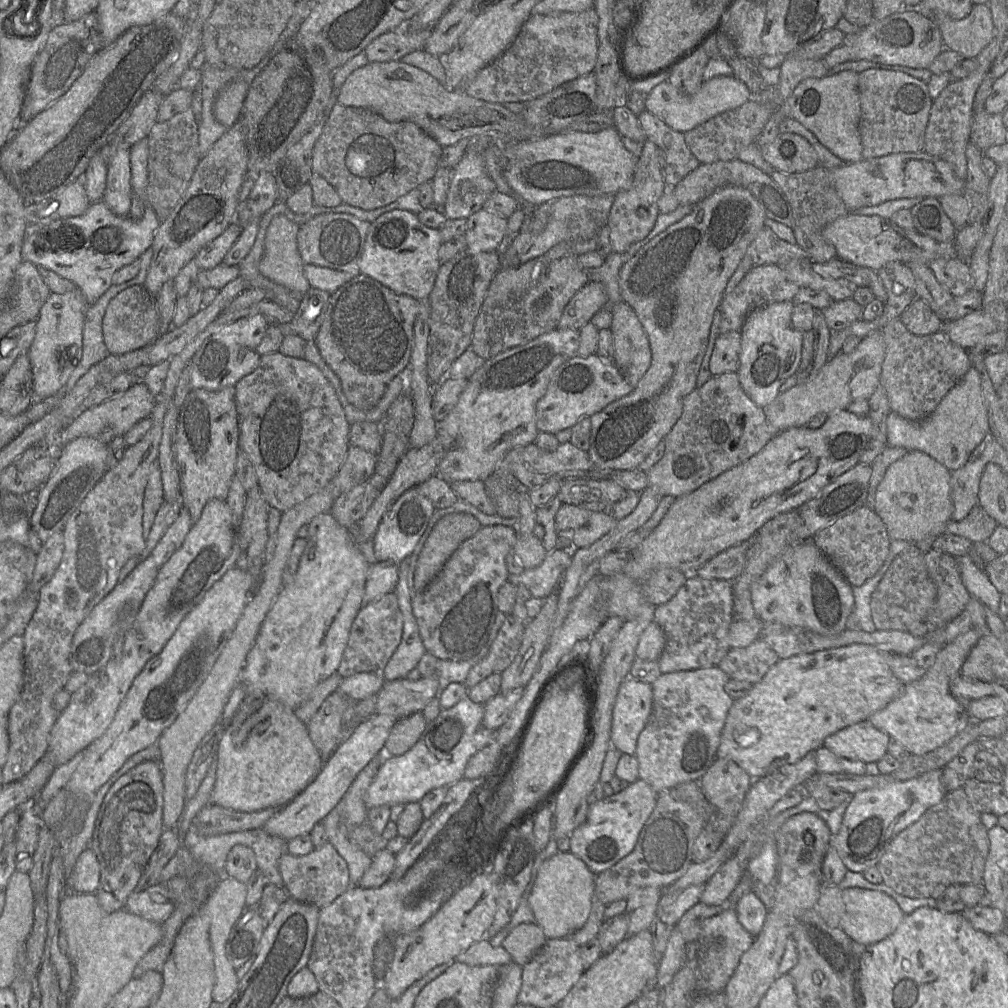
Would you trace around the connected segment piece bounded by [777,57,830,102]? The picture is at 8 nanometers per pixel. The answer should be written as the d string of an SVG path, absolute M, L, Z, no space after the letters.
M787 57L780 66L780 81L777 86L779 99L784 102L803 80L825 77L829 72L823 59Z

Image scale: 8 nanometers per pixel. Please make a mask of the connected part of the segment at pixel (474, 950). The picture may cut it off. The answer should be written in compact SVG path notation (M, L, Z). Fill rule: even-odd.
M481 939L456 956L455 961L468 965L503 966L512 961L512 956L501 946L493 946L489 940Z

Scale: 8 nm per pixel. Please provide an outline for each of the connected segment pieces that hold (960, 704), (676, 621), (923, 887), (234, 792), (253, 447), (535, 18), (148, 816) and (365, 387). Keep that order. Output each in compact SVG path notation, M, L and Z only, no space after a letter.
M974 627L959 635L953 641L942 646L935 661L920 679L905 684L903 691L883 709L868 717L868 721L877 729L888 734L906 748L912 755L922 755L944 745L969 721L965 702L952 695L949 689L950 680L961 674L962 666L983 635Z
M691 574L687 577L685 584L678 590L678 592L674 595L674 597L671 600L669 600L666 604L659 605L655 608L654 622L659 624L665 635L665 646L662 651L662 654L658 659L661 674L680 672L680 671L690 671L690 670L697 670L697 669L717 666L720 660L729 652L731 648L728 643L728 634L729 634L729 627L731 625L731 622L733 621L733 610L734 610L732 584L733 581L718 580L718 579L703 579L696 575Z
M957 788L954 791L947 792L943 799L936 805L929 808L916 822L908 826L906 829L901 831L896 835L889 844L885 847L885 851L882 854L877 868L881 873L883 878L883 884L892 888L895 892L902 896L910 898L929 898L934 899L939 898L945 889L950 885L968 885L968 884L982 884L984 878L984 868L985 861L989 853L989 838L988 838L988 829L981 821L981 813L978 812L969 802L967 795L964 789Z
M259 698L258 701L262 701L261 706L253 714L245 718L245 722L243 722L240 726L233 725L233 721L231 720L227 723L217 749L216 780L211 794L211 803L236 812L254 812L267 808L284 807L316 778L325 762L320 756L318 750L315 748L309 736L306 724L296 716L293 709L273 699Z
M280 352L261 356L255 371L235 386L239 448L250 459L261 493L269 506L281 513L325 488L343 465L350 446L350 424L330 382L311 362Z
M594 6L578 13L531 15L523 24L510 47L494 62L481 69L462 90L469 96L487 102L525 104L556 87L593 72L598 55L598 16Z
M146 760L124 773L110 787L103 799L92 836L91 848L100 865L100 882L95 895L101 908L108 913L125 907L129 894L134 891L151 855L159 844L165 830L163 791L161 763L156 760Z
M362 273L329 295L327 311L314 342L324 361L338 376L347 400L354 407L361 410L374 408L391 380L407 367L413 347L414 322L419 309L419 301L415 298L398 294Z

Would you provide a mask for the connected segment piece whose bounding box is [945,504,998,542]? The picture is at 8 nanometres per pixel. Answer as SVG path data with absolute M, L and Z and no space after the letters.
M975 505L965 519L950 520L945 533L952 533L967 538L971 542L987 541L997 526L997 522L979 505Z

